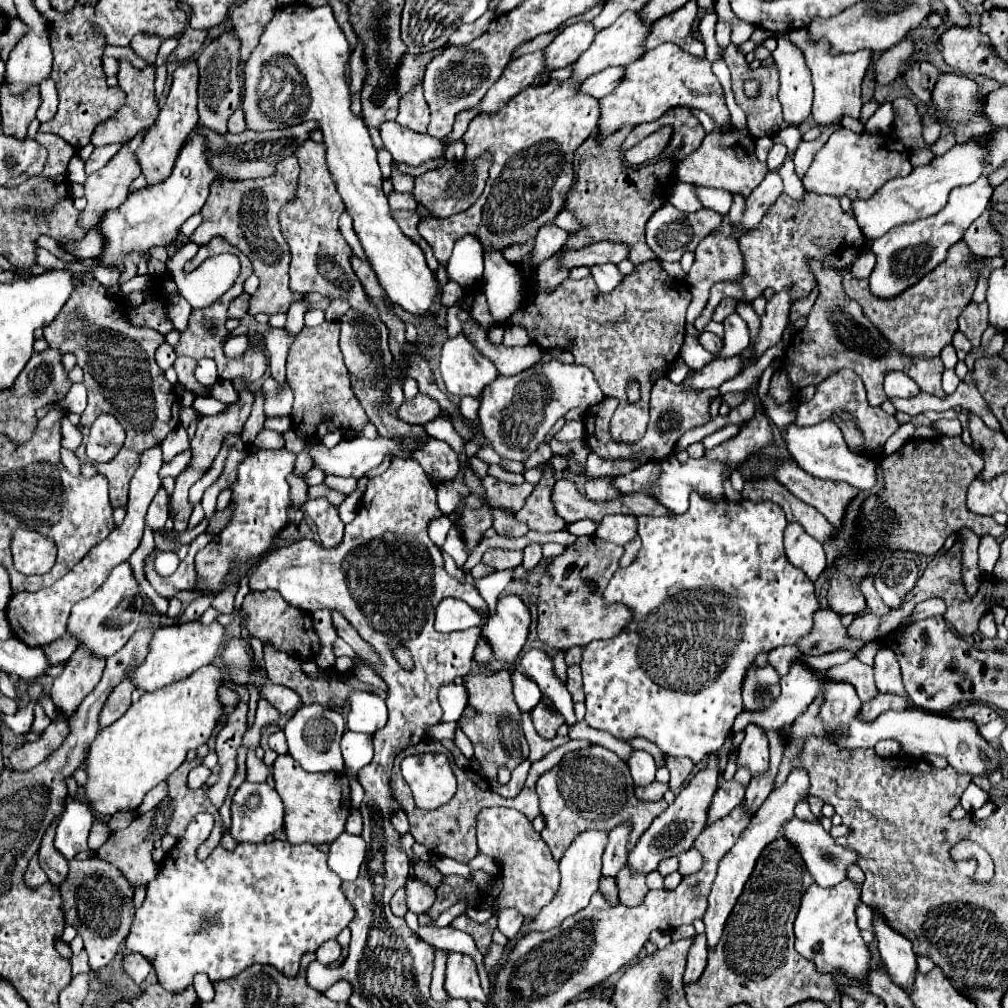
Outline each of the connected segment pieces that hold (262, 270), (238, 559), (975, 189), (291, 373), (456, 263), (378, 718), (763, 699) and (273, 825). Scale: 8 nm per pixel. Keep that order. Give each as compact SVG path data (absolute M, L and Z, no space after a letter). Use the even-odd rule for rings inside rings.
M286 156L276 164L274 174L266 178L236 180L236 182L214 180L210 188L210 198L206 200L202 210L202 224L190 234L190 240L200 246L220 236L250 258L254 274L260 278L260 286L250 296L250 302L248 302L250 316L256 316L258 312L264 312L270 316L278 312L288 312L292 302L304 298L300 294L294 294L288 286L290 252L278 228L278 212L288 200L292 200L296 192L298 172L300 172L298 160L294 156Z
M260 448L238 464L238 480L232 484L234 516L230 526L222 530L220 542L208 544L196 554L196 572L200 572L200 588L196 588L196 592L220 590L224 576L228 576L232 568L238 570L242 562L246 566L264 554L278 530L288 524L286 510L290 508L290 486L286 478L294 472L294 462L296 456L292 452Z
M980 176L976 182L968 186L954 188L950 192L948 204L938 214L924 220L900 224L898 228L892 228L890 232L886 232L882 238L870 240L872 252L878 258L878 264L868 278L872 294L880 298L892 298L900 294L904 288L910 288L916 280L924 278L924 274L940 266L946 260L948 248L956 244L964 236L964 232L970 228L970 224L984 212L992 196L992 190L994 188L990 186L988 176Z
M324 322L316 328L302 328L298 336L294 338L294 344L290 346L290 352L286 360L286 380L294 392L294 404L292 409L292 420L298 428L306 430L308 436L322 438L328 430L340 430L342 434L360 434L362 426L368 422L364 416L364 408L360 408L358 398L354 396L348 380L348 370L342 360L342 352L338 348L340 338L340 326L338 322Z
M464 236L464 240L456 242L446 270L450 280L458 282L464 290L480 284L484 272L484 252L474 236Z
M354 690L348 696L348 706L350 706L350 714L348 714L348 728L354 732L364 732L364 734L374 734L376 730L380 730L386 720L388 720L388 712L386 712L386 704L380 696L362 692L362 690Z
M752 664L742 688L744 708L748 712L754 712L756 708L766 708L778 694L780 694L780 676L776 674L776 670L772 670L770 664L758 670Z
M244 782L232 800L232 826L230 826L232 838L238 842L258 844L264 842L270 834L274 834L282 826L284 826L284 806L276 790L270 788L266 782L264 784Z

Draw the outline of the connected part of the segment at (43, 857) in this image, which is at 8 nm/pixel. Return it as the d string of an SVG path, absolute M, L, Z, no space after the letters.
M56 820L52 824L52 828L48 828L48 832L44 834L38 854L40 854L40 866L48 874L48 880L54 886L60 886L68 876L68 862L64 860L64 856L60 856L60 852L56 852L54 844L52 844L54 830L56 830Z

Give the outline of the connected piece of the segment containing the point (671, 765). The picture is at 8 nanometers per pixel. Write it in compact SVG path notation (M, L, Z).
M666 756L666 768L670 770L670 790L672 792L678 792L680 786L686 782L688 774L692 772L694 764L688 760L688 758L672 758L672 756Z

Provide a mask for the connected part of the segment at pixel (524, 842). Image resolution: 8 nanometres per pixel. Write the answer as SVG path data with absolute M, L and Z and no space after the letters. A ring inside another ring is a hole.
M482 808L476 816L476 828L480 852L502 858L504 888L498 896L500 910L518 908L528 918L536 916L536 912L540 912L540 908L552 900L560 884L558 862L552 860L542 836L532 828L532 822L528 822L522 812L510 808Z

